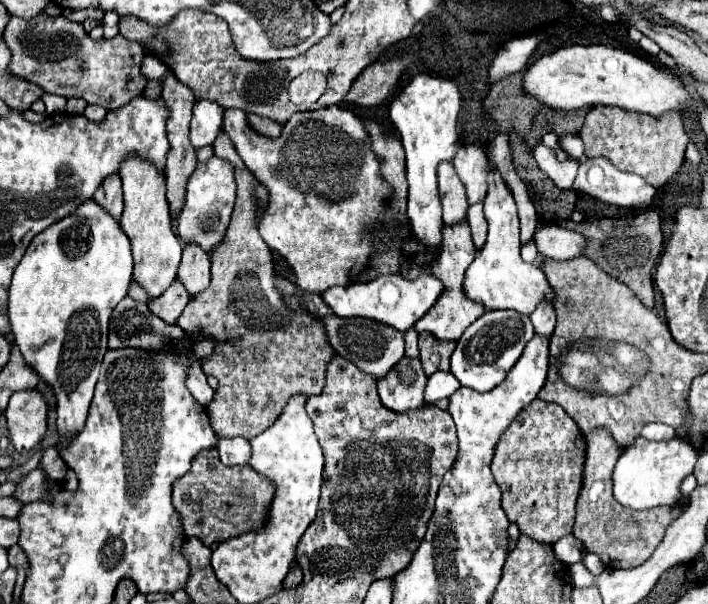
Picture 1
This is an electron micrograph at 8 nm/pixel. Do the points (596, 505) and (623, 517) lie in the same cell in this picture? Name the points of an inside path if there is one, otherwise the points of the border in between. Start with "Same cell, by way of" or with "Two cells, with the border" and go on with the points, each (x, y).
Same cell, by way of (609, 514)

